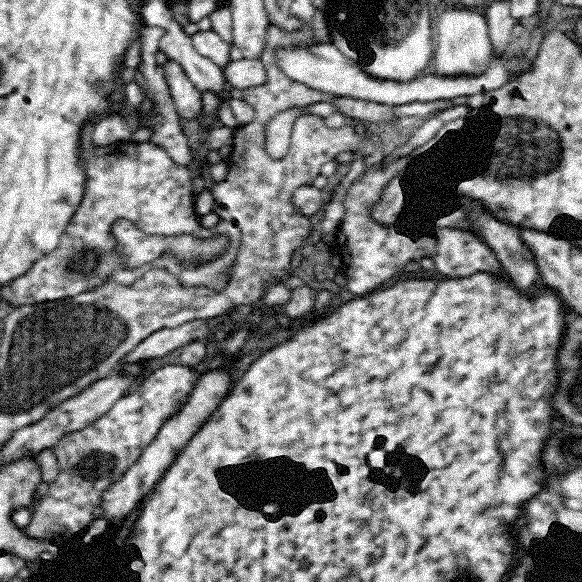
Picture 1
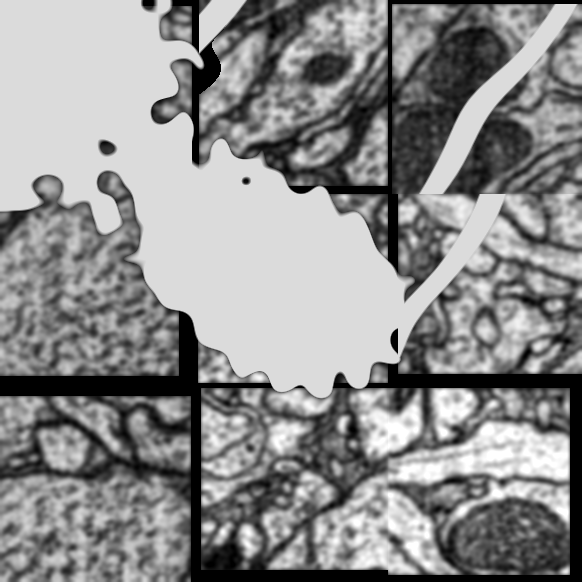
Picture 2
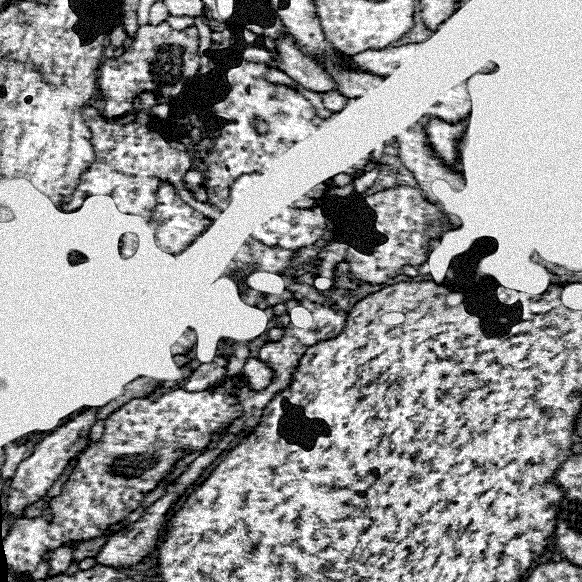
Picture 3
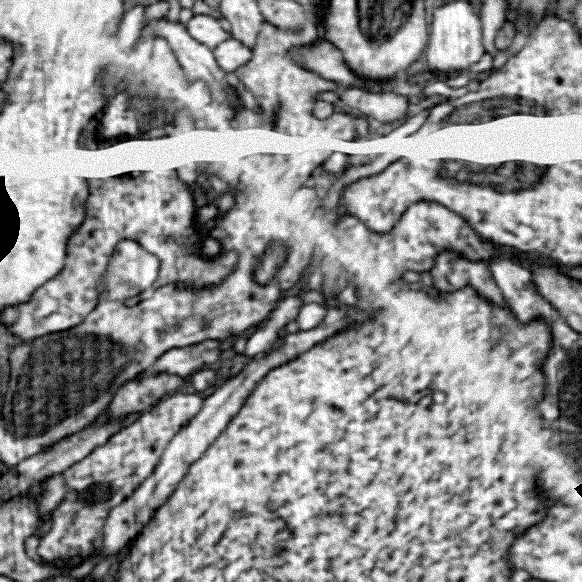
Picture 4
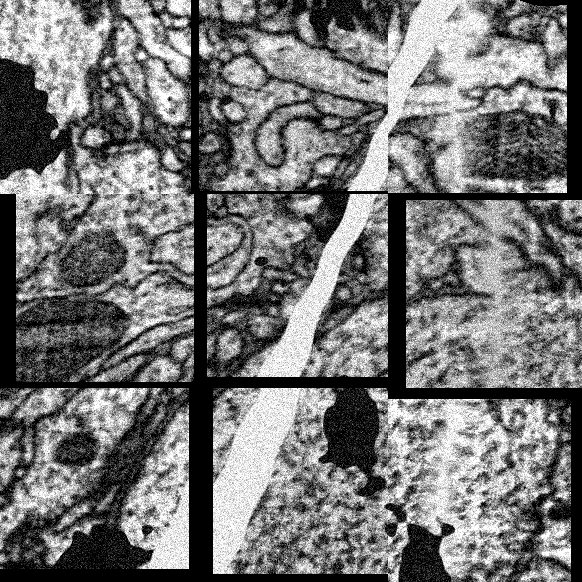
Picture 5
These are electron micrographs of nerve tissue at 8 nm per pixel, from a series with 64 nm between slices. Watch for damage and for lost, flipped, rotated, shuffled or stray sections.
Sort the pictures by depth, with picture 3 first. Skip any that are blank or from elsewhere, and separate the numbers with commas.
3, 2, 5, 1, 4

